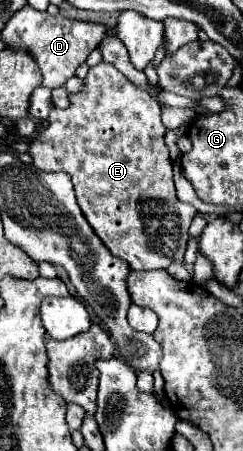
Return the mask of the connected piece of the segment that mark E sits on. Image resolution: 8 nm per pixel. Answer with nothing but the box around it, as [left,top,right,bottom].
[30,63,196,269]

